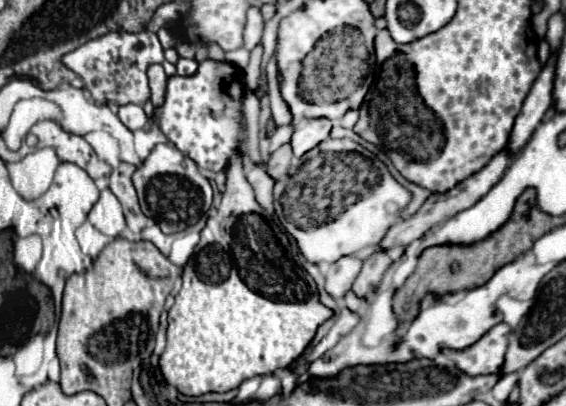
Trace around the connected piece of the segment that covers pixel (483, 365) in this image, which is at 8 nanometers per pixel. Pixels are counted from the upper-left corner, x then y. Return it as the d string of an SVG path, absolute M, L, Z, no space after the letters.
M498 323L486 335L482 335L478 343L472 343L470 347L464 347L462 351L442 347L440 353L448 357L450 361L454 361L460 367L460 371L464 371L470 377L500 373L510 331L512 331L510 325Z

